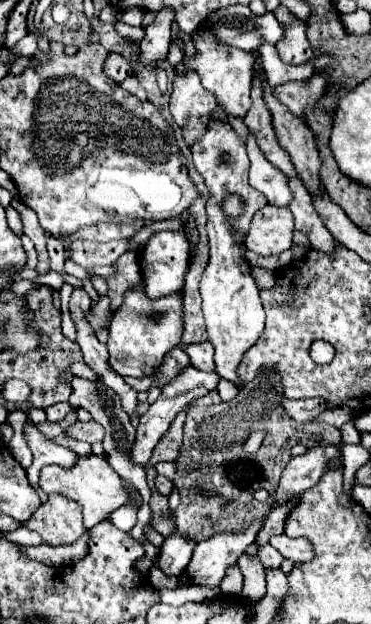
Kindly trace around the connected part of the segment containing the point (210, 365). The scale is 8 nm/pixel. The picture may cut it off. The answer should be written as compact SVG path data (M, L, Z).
M208 340L200 342L200 344L188 344L188 346L184 346L184 352L190 356L192 366L196 366L198 370L206 370L206 372L214 370L214 360L212 360L214 348Z

